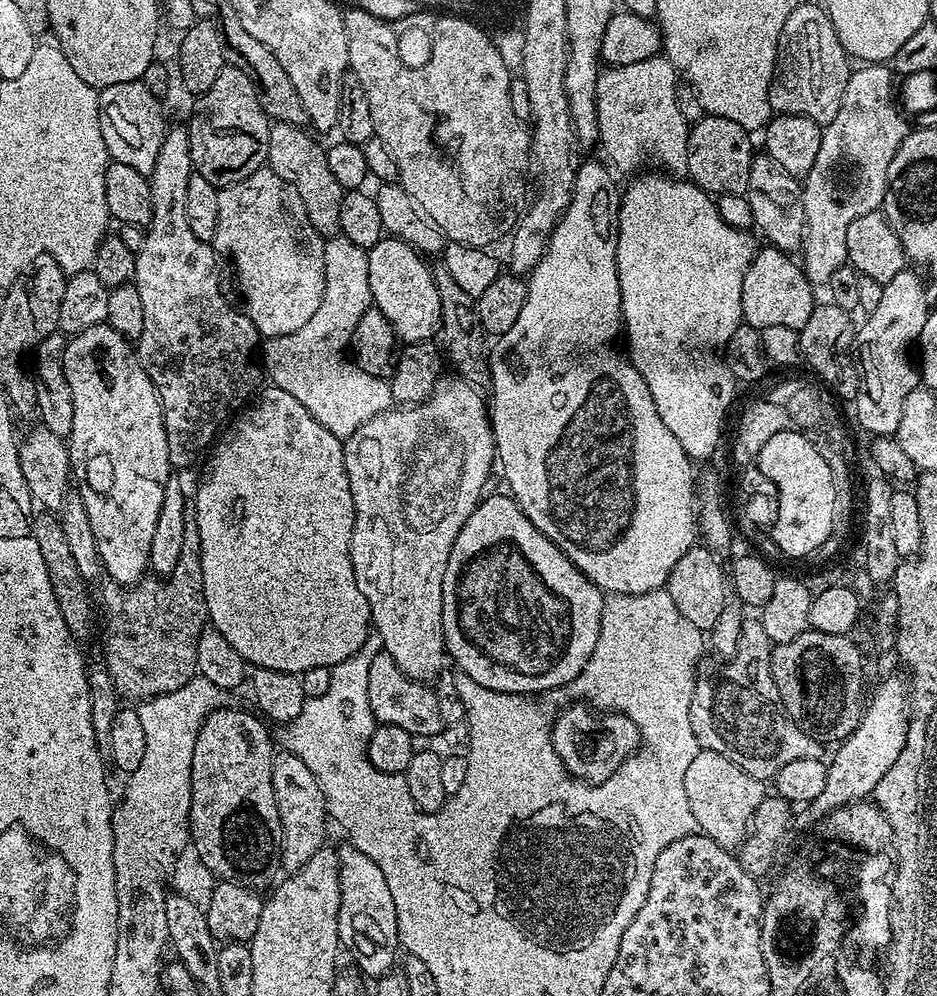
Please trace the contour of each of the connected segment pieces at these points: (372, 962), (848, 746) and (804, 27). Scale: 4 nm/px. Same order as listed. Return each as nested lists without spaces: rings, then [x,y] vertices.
[[[344,842],[336,848],[340,866],[340,909],[338,910],[338,934],[340,943],[352,955],[351,963],[359,968],[368,978],[379,978],[397,967],[396,952],[401,951],[398,934],[398,918],[394,910],[394,898],[390,898],[390,886],[386,886],[386,878],[382,870],[362,850],[358,850],[351,842]]]
[[[888,676],[876,688],[876,693],[867,701],[858,725],[846,739],[835,749],[832,760],[828,764],[826,787],[818,798],[807,805],[806,812],[812,822],[819,822],[834,810],[847,804],[864,802],[882,782],[886,770],[898,762],[898,754],[902,754],[902,746],[906,746],[908,733],[908,717],[910,715],[910,688],[900,676]]]
[[[802,2],[786,18],[776,51],[776,69],[768,91],[773,113],[802,114],[822,126],[827,126],[838,114],[842,98],[846,94],[846,82],[850,75],[850,57],[845,52],[827,12],[819,3]]]

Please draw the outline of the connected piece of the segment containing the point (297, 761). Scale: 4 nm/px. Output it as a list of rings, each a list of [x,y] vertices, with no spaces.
[[[280,750],[273,755],[272,785],[274,786],[274,802],[278,806],[278,818],[282,822],[280,868],[285,873],[291,874],[302,866],[306,866],[306,862],[310,862],[310,858],[314,858],[314,854],[318,854],[318,850],[325,847],[324,835],[328,832],[328,824],[330,825],[328,807],[326,798],[322,794],[322,786],[318,786],[318,778],[314,778],[314,774],[310,774],[306,762],[302,762],[302,758],[298,758],[293,752]]]

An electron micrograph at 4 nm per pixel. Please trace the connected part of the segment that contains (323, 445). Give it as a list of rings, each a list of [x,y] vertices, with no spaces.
[[[264,386],[259,389],[255,399],[243,410],[236,412],[231,423],[219,433],[218,439],[211,445],[210,454],[211,452],[212,457],[209,458],[208,465],[205,466],[204,473],[200,476],[200,485],[196,488],[196,504],[194,500],[194,532],[195,535],[196,532],[200,535],[198,551],[200,561],[202,562],[202,586],[204,587],[204,597],[206,598],[208,619],[211,627],[219,630],[222,638],[226,638],[226,642],[230,642],[230,646],[234,646],[234,650],[238,650],[238,654],[242,654],[244,661],[258,668],[269,668],[270,670],[282,670],[283,672],[295,672],[299,674],[311,668],[332,669],[338,662],[350,658],[350,654],[357,652],[369,638],[370,629],[372,628],[372,611],[362,594],[362,590],[358,590],[358,582],[354,582],[354,570],[352,569],[352,559],[350,558],[350,538],[354,530],[354,518],[356,515],[354,514],[354,498],[350,494],[350,478],[346,478],[344,445],[341,437],[330,434],[330,430],[326,430],[326,426],[322,426],[322,422],[318,422],[318,418],[314,418],[314,414],[310,414],[310,410],[306,410],[306,406],[302,406],[302,402],[298,402],[298,398],[294,398],[294,394],[286,394],[286,390],[275,386]]]

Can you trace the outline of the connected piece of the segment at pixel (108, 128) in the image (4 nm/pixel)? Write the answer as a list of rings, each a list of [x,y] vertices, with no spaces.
[[[143,79],[118,82],[114,86],[99,89],[99,93],[102,138],[106,138],[109,157],[117,164],[131,166],[138,170],[138,174],[151,177],[166,131],[164,112],[160,109],[161,97],[150,94]]]

